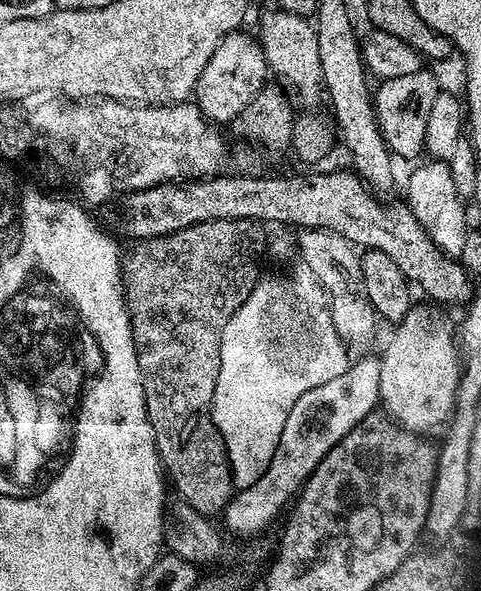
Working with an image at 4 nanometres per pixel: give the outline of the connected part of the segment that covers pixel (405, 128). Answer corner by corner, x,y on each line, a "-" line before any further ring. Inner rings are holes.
422,67
406,76
382,80
379,86
381,88
375,91
375,110
382,140
398,160
413,159
425,148
427,117
441,85
428,69

